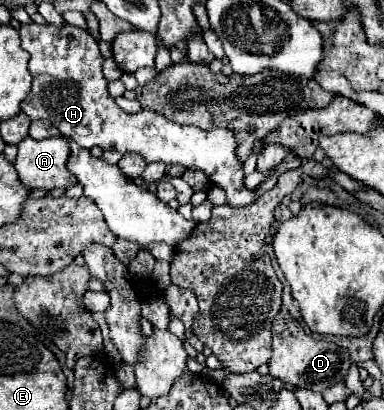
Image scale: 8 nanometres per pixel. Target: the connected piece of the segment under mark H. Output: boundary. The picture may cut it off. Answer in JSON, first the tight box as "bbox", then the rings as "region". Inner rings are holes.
{"bbox":[20,23,256,207],"region":[[[64,23],[62,27],[56,25],[22,25],[20,27],[20,37],[22,37],[22,47],[30,53],[30,63],[28,69],[34,77],[32,81],[32,91],[28,93],[28,97],[20,103],[22,111],[30,117],[30,119],[40,119],[40,121],[48,121],[52,123],[62,135],[70,135],[72,141],[76,141],[80,147],[100,147],[100,149],[112,149],[118,153],[126,153],[126,151],[134,151],[138,155],[142,155],[148,163],[152,161],[162,161],[166,165],[180,165],[186,169],[198,169],[204,171],[208,181],[216,187],[222,187],[226,193],[226,203],[232,207],[244,207],[254,203],[256,189],[248,189],[244,185],[244,169],[242,163],[238,161],[238,139],[234,139],[234,131],[226,131],[226,127],[212,127],[210,131],[202,131],[198,127],[186,127],[186,125],[178,125],[178,123],[170,123],[168,119],[164,119],[162,115],[158,115],[156,111],[138,111],[138,115],[130,115],[126,111],[122,111],[114,97],[110,97],[106,85],[108,81],[104,79],[102,73],[102,53],[98,49],[98,43],[92,39],[92,35],[80,27],[72,27],[68,23]]]}

